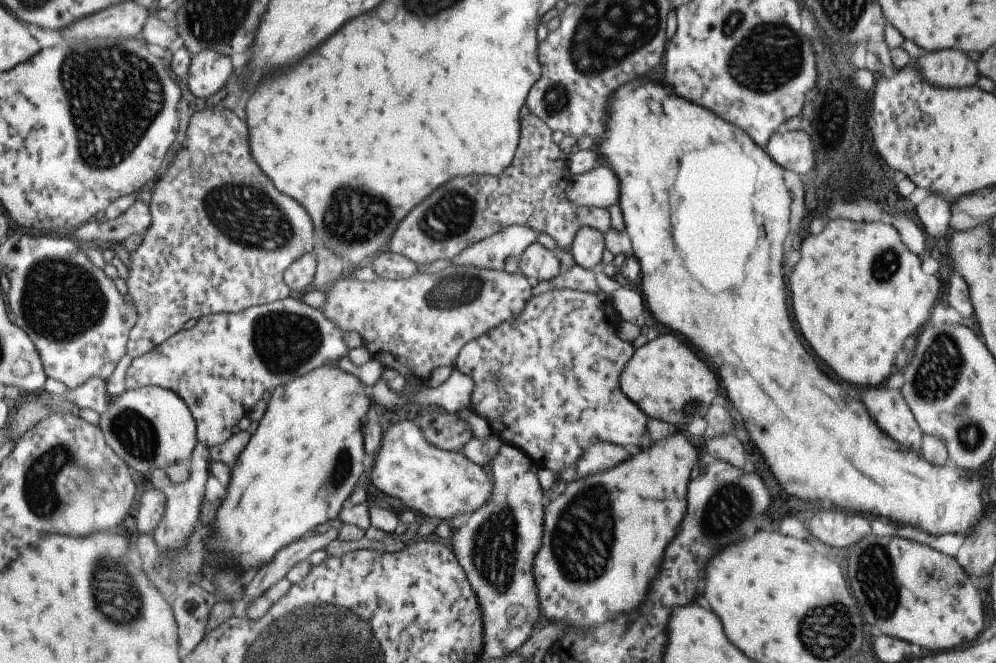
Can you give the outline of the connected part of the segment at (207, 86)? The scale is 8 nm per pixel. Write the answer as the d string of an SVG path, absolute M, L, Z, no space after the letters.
M201 50L190 58L184 81L193 96L207 100L207 96L215 94L227 82L229 74L229 58L213 50Z

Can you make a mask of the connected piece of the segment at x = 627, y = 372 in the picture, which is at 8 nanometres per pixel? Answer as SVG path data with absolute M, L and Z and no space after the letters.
M665 334L634 350L619 376L619 390L647 414L646 418L651 416L669 424L685 424L693 418L705 416L711 400L717 396L719 386L715 374L695 356L689 346L685 346L679 338Z

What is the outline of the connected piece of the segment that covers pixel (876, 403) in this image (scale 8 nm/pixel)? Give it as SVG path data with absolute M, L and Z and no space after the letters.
M865 388L859 392L859 400L865 410L869 410L867 414L871 414L873 424L877 424L883 434L889 434L889 438L905 450L919 452L923 436L897 390Z

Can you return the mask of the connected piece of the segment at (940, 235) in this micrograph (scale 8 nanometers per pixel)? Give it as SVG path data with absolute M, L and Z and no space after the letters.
M930 193L923 202L916 206L917 217L923 226L923 230L939 241L939 245L948 239L944 234L948 230L950 220L949 204L941 198L941 195Z

